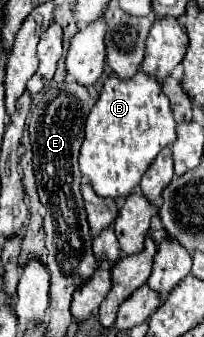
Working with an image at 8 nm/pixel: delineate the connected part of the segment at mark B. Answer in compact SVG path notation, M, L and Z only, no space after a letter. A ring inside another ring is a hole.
M142 72L130 80L110 76L84 126L84 142L80 148L82 176L100 198L118 200L130 196L156 156L176 142L174 128L176 122L168 98L156 78Z

